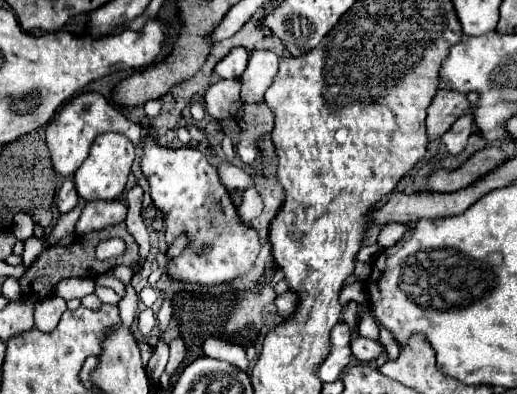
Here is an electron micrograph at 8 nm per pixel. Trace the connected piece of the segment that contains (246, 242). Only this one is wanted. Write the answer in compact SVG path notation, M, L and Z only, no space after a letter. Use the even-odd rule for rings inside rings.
M148 127L144 135L144 153L140 167L150 183L152 203L164 215L166 241L172 243L182 233L188 237L188 247L178 257L168 261L168 273L174 279L212 285L230 281L252 269L252 263L260 251L258 233L240 223L240 215L228 191L220 185L216 169L198 149L160 147L158 139L150 133ZM204 245L210 245L210 251L198 257L196 249Z

